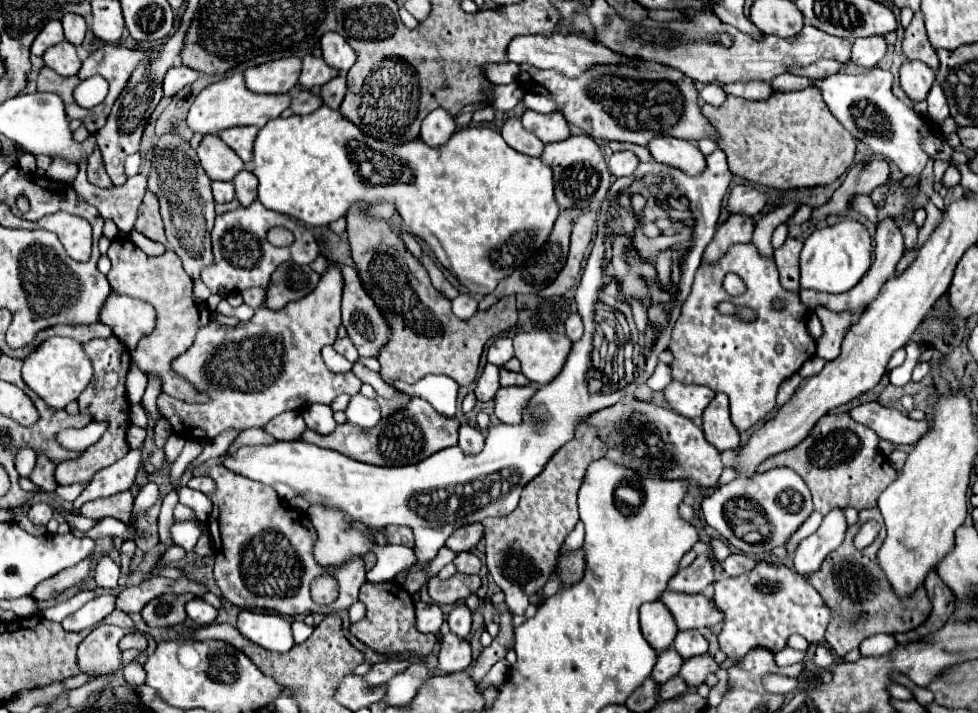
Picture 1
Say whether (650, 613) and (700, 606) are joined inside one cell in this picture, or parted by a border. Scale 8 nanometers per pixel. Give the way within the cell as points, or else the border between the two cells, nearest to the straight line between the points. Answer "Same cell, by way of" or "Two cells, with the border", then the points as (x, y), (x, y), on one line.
Two cells, with the border (660, 600), (666, 606), (666, 609), (669, 610), (669, 612), (673, 615), (677, 628), (680, 631)

